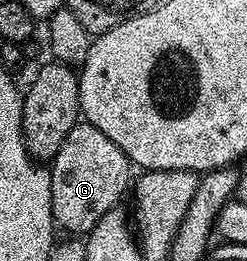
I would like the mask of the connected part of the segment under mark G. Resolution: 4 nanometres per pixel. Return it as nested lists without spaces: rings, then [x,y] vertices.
[[[84,121],[77,122],[71,129],[71,133],[67,133],[67,137],[63,137],[63,145],[59,145],[59,153],[55,153],[49,167],[54,224],[60,230],[62,227],[63,230],[69,231],[65,233],[88,233],[99,221],[99,217],[103,217],[103,213],[118,206],[124,195],[126,198],[131,187],[129,171],[131,172],[129,158],[125,156],[123,149],[119,149],[119,145],[115,145],[115,141],[111,141],[111,137],[99,133],[99,129],[95,129],[95,125]]]

